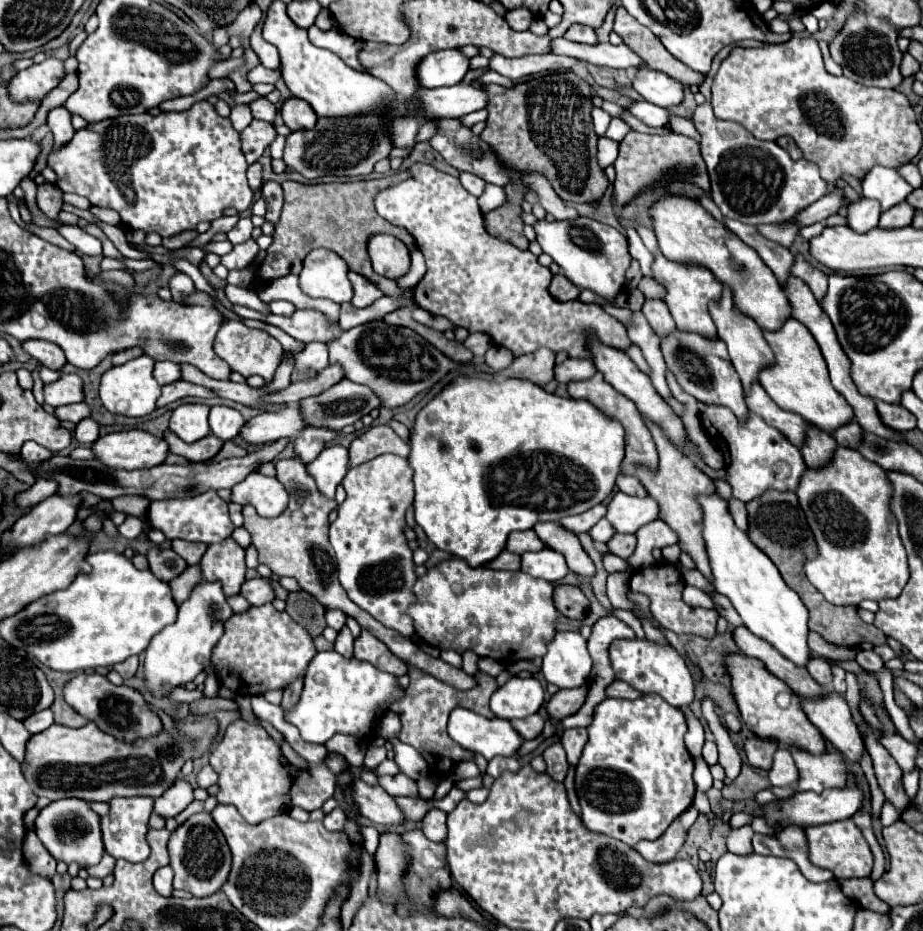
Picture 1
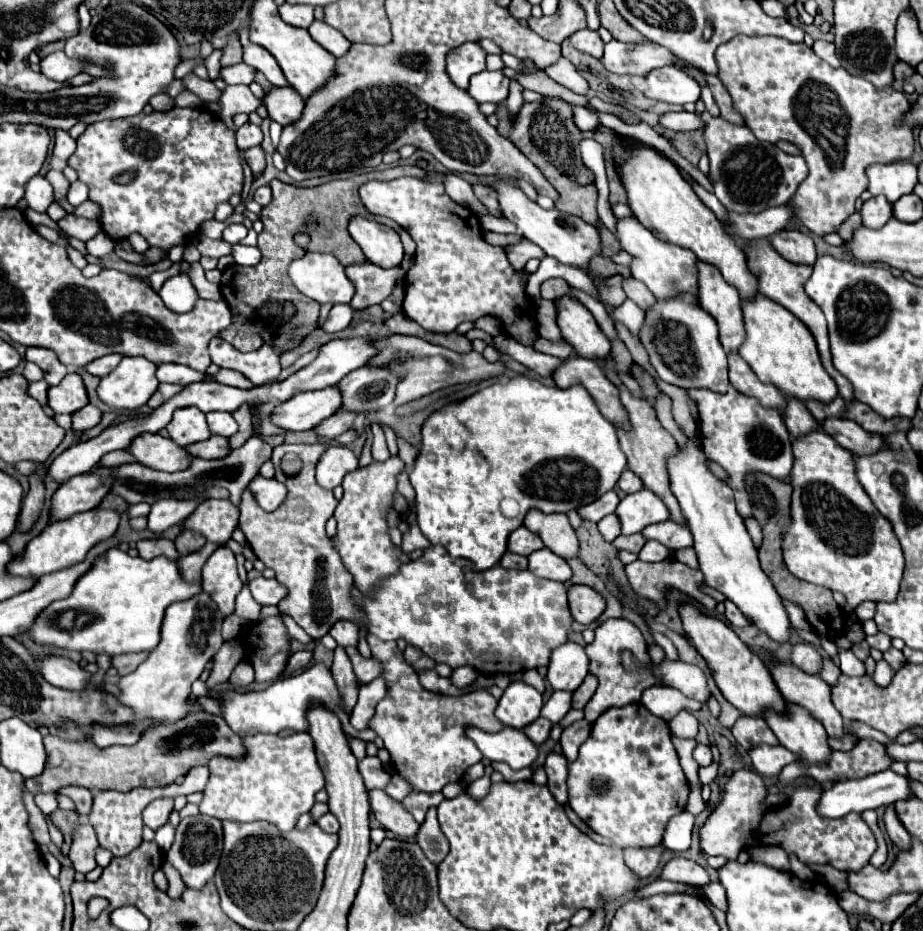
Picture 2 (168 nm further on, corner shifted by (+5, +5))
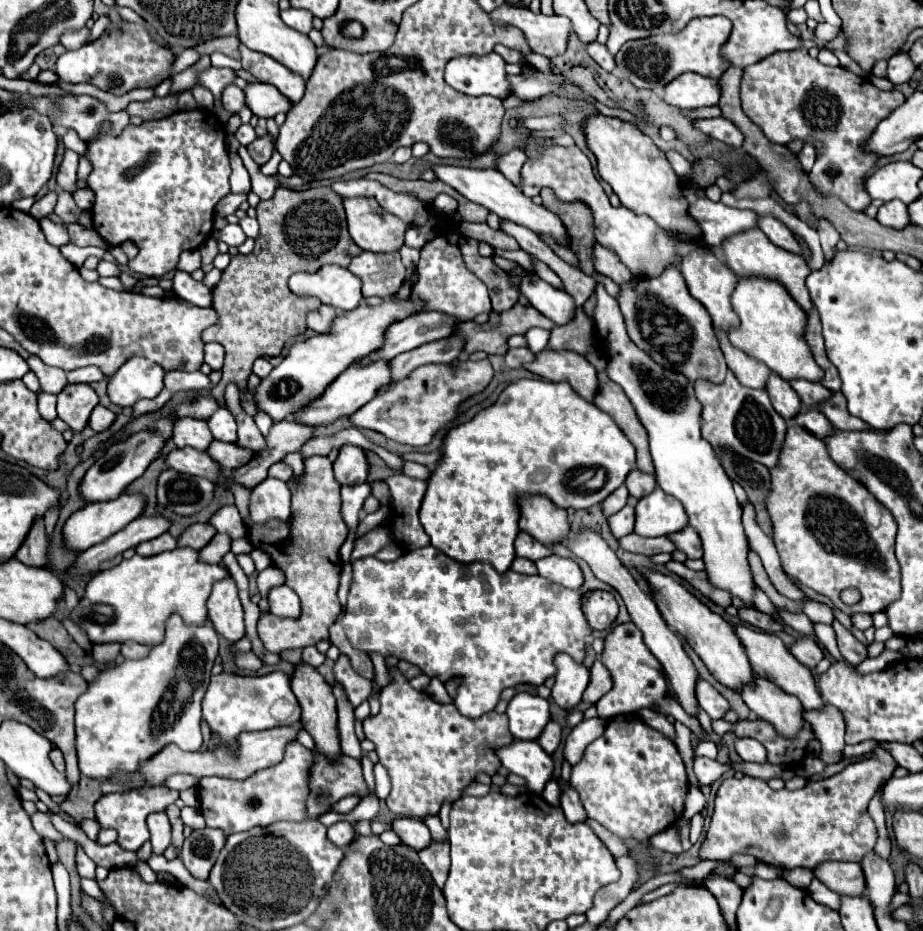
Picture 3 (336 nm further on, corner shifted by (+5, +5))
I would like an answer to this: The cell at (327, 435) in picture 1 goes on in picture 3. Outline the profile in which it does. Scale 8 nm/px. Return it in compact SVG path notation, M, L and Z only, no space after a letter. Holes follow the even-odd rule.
M460 360L452 364L424 364L404 380L388 386L372 402L362 406L356 414L350 416L350 422L354 422L358 428L376 430L400 444L426 446L432 442L438 430L442 430L448 422L458 418L460 404L470 396L480 394L490 384L492 376L494 370L488 360L464 360L462 364Z

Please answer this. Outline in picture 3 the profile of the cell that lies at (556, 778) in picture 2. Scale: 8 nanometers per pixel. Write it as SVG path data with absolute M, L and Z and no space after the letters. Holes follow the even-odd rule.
M560 780L558 784L560 784L560 788L562 788L562 804L560 804L560 806L562 806L568 822L572 822L572 824L574 824L574 822L586 822L586 820L588 820L588 814L586 814L582 802L580 802L576 790L574 790L572 786L564 786L562 780Z

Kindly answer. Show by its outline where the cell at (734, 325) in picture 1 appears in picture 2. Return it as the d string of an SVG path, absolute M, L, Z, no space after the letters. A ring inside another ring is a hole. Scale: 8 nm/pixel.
M700 262L700 306L718 322L726 354L738 352L746 340L742 300L738 290L722 278L720 270L706 262Z

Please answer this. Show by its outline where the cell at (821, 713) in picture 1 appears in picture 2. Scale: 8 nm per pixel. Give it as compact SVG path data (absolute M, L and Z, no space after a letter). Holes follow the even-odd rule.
M786 662L768 668L786 702L806 708L824 724L830 738L842 738L846 734L842 714L832 704L832 688L820 676L804 674L800 668L794 668Z

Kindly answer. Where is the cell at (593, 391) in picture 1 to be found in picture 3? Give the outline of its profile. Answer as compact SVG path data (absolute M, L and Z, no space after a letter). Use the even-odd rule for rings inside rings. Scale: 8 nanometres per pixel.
M542 350L524 368L550 382L568 382L584 400L592 400L596 394L596 368L582 354Z

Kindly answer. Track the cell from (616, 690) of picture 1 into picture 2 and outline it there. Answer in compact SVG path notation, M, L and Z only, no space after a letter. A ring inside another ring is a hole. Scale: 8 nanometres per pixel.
M650 686L642 692L642 704L656 716L670 722L680 710L698 710L700 704L696 700L686 698L674 688L668 686Z

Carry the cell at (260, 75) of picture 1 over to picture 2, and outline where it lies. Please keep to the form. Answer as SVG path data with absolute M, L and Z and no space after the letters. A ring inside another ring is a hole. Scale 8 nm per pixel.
M240 62L238 66L228 66L228 68L222 68L220 76L224 78L226 84L250 84L256 76L256 70L252 70L252 66Z

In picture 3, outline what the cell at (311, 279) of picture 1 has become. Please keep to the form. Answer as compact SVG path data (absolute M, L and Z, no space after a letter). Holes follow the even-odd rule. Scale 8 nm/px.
M330 264L320 268L316 274L292 274L290 290L294 294L316 296L322 304L340 310L354 310L362 302L360 278L348 268Z

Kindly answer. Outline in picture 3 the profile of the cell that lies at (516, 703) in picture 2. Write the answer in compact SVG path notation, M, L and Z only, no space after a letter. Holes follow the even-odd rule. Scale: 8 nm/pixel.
M526 692L516 694L508 704L510 732L516 740L538 740L544 726L550 722L548 700Z

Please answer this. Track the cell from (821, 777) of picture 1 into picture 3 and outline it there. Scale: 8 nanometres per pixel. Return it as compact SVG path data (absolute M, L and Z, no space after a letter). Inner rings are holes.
M754 676L752 686L740 688L744 704L762 720L768 720L774 724L774 728L784 736L796 736L798 730L804 724L802 718L802 706L798 698L792 698L790 694L784 694L776 684L768 682L766 678Z

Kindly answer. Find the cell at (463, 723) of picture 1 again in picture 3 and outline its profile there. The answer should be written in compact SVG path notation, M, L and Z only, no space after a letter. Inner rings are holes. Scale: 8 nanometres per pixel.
M512 742L504 750L496 752L502 760L502 766L512 774L522 776L530 792L542 794L544 786L552 780L554 760L546 754L538 742Z

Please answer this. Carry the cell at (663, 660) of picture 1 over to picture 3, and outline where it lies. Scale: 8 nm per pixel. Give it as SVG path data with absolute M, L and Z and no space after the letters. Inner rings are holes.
M706 680L698 682L698 686L696 686L696 698L698 698L698 704L708 712L708 716L712 720L724 718L724 714L730 710L728 700L714 686L710 686Z

